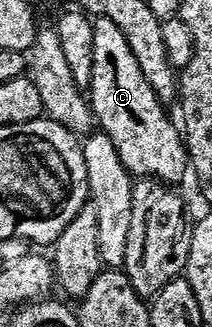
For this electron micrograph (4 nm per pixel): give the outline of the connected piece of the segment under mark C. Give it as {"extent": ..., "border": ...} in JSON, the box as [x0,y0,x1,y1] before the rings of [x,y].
{"extent":[89,18,188,185],"border":[[[96,18],[93,22],[93,73],[89,102],[96,124],[101,128],[102,134],[107,135],[109,141],[113,141],[117,157],[121,157],[121,165],[125,165],[132,177],[159,179],[162,183],[175,185],[183,174],[188,174],[187,144],[176,120],[174,123],[167,116],[168,108],[159,100],[149,81],[145,81],[145,73],[141,73],[141,65],[137,65],[137,57],[133,57],[133,49],[129,49],[125,33],[121,33],[121,29],[117,29],[117,25],[113,25],[113,21],[108,19]]]}

